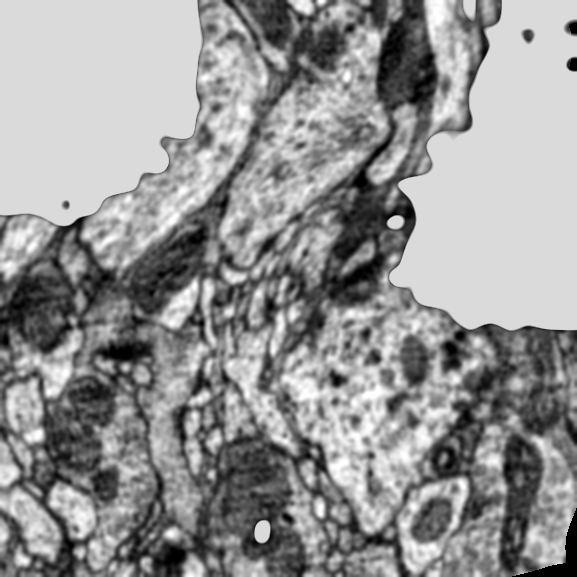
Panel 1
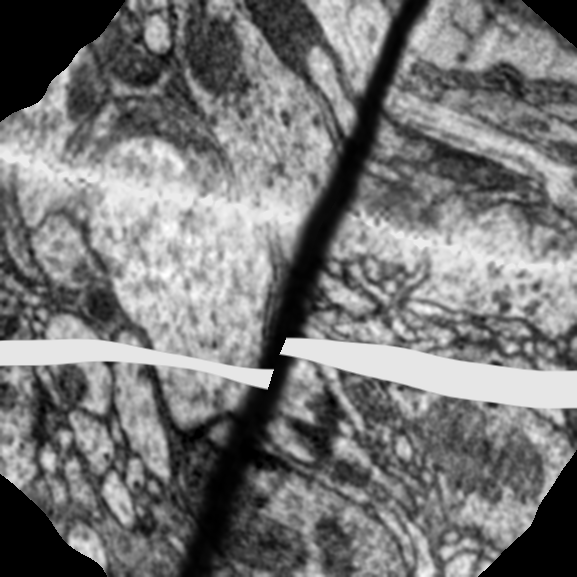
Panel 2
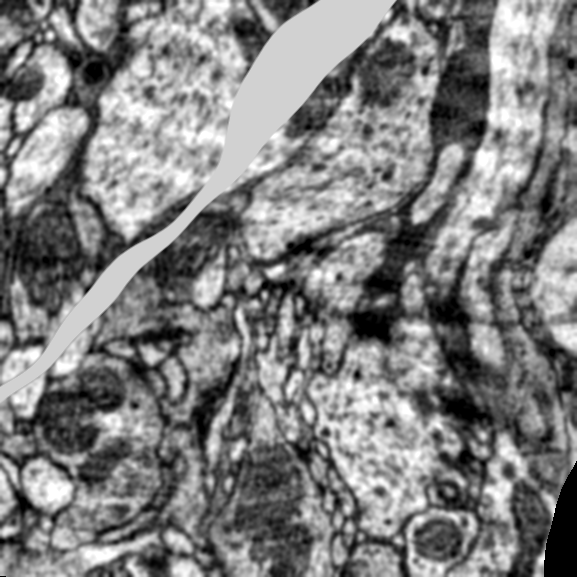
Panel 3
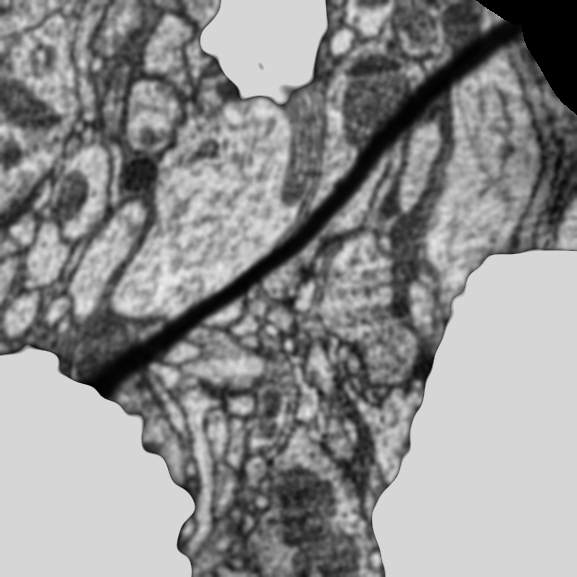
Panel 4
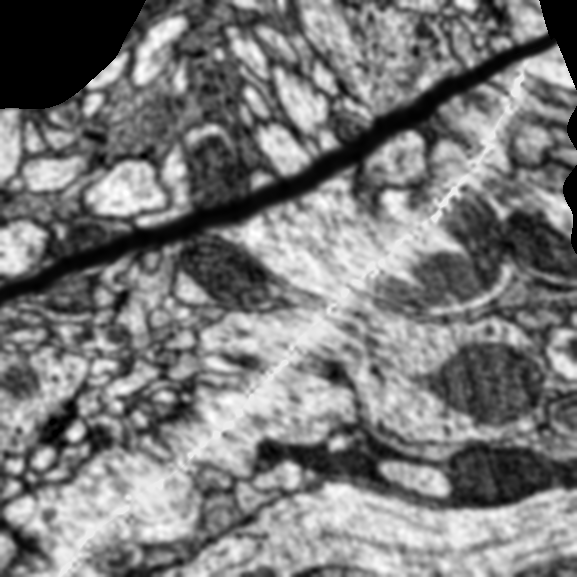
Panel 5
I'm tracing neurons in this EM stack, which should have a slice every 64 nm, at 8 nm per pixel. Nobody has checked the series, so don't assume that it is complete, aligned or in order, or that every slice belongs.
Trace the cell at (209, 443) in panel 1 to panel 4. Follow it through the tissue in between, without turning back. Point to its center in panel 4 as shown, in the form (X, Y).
(256, 469)

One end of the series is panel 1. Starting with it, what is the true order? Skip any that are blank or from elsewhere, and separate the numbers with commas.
1, 3, 2, 4, 5

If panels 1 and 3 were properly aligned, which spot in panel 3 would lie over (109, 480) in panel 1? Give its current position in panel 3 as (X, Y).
(95, 468)

